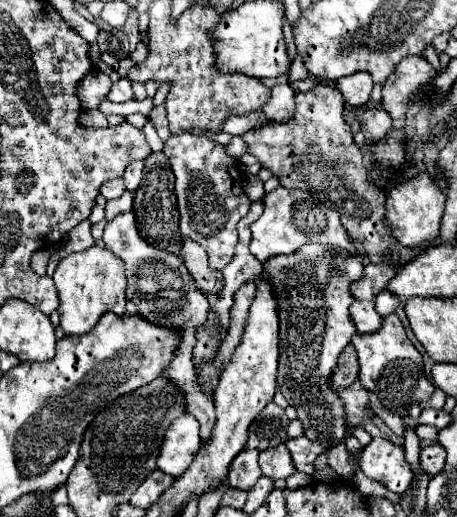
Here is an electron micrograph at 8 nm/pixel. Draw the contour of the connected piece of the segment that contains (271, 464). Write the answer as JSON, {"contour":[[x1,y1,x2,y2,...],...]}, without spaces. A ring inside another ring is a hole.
{"contour":[[277,445,273,449,259,453,259,467,261,467,263,475,273,479,273,481,287,479,291,473,295,473,291,453,287,451,285,445]]}

